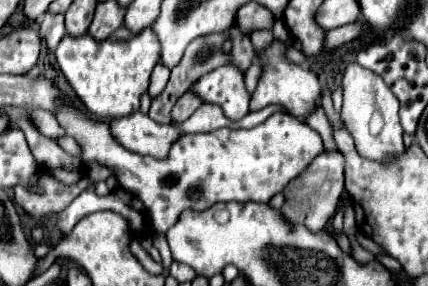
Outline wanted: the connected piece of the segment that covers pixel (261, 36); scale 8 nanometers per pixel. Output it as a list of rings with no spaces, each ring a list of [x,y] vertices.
[[[252,31],[252,33],[250,33],[250,39],[254,41],[256,51],[260,51],[260,49],[264,49],[264,47],[270,43],[272,33],[270,33],[270,31]]]

